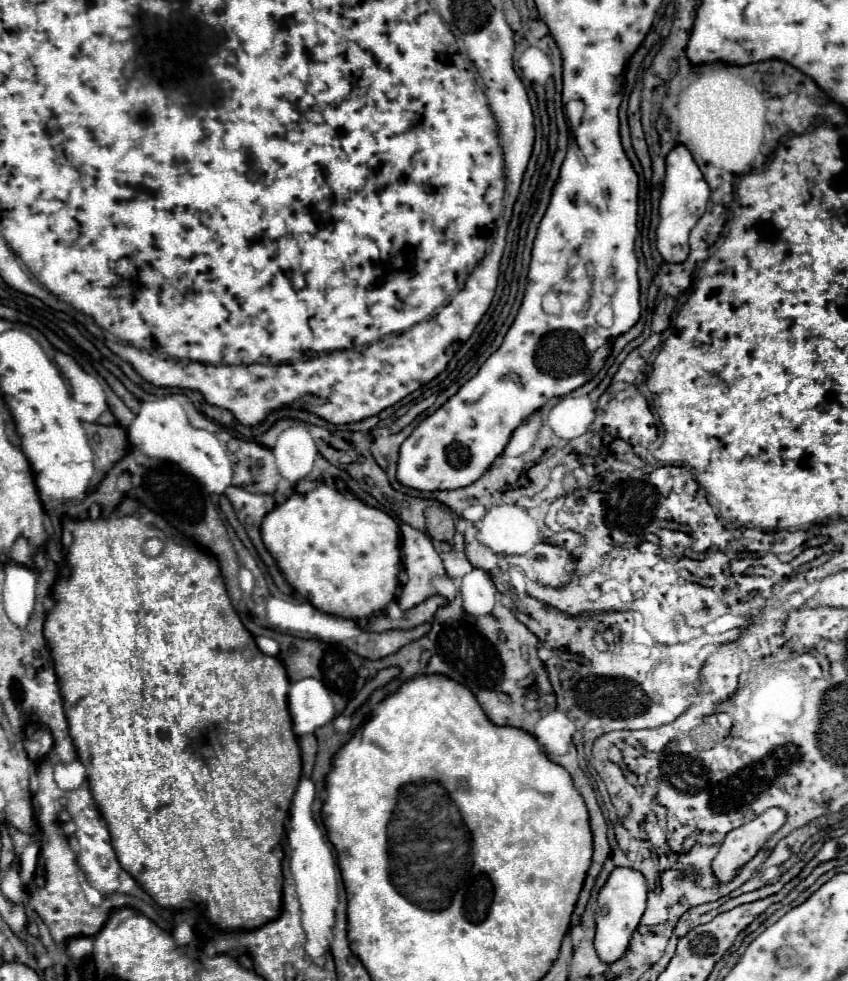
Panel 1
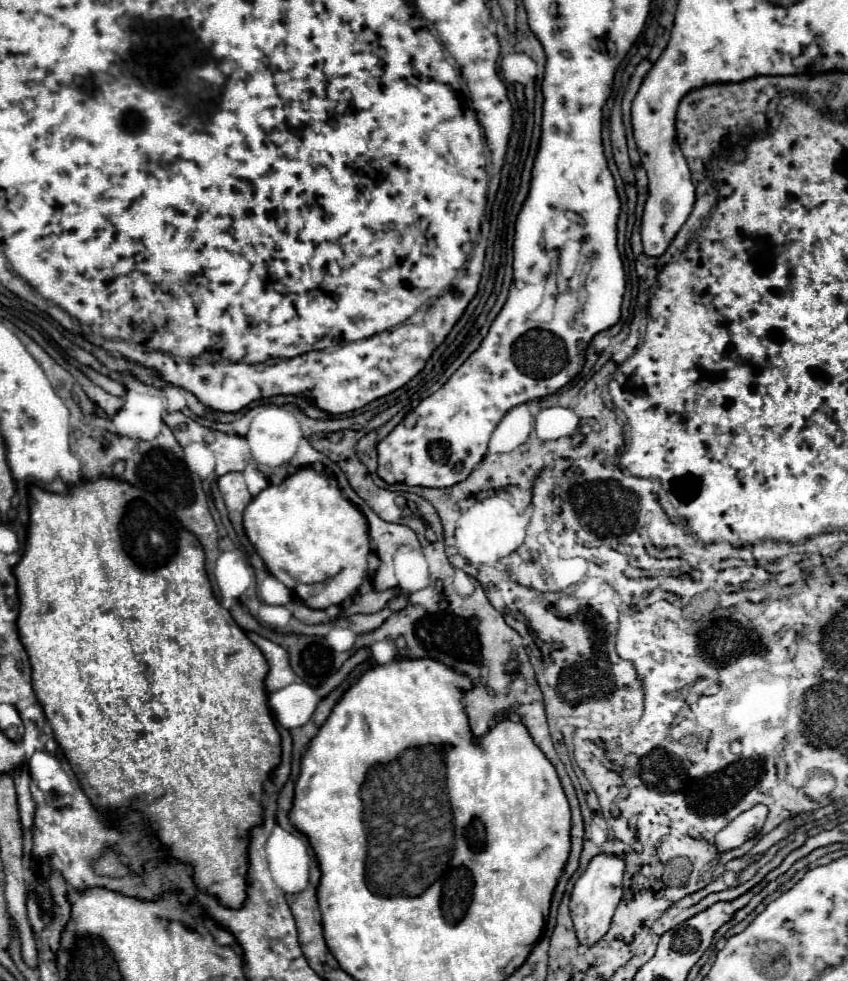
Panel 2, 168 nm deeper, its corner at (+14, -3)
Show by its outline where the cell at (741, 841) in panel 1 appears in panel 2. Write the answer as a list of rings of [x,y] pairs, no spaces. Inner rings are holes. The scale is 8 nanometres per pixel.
[[[754,805],[752,809],[740,813],[716,835],[718,853],[732,851],[736,847],[742,847],[748,839],[754,839],[766,821],[766,815],[768,815],[768,809],[764,805]]]

